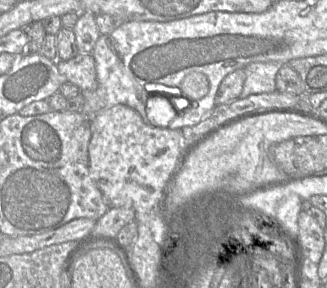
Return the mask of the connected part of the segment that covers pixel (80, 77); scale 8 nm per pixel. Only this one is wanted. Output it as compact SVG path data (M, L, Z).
M79 53L76 57L70 60L56 60L56 62L59 73L66 83L72 83L76 85L80 89L80 91L94 91L97 89L98 81L96 75L96 66L92 54Z

